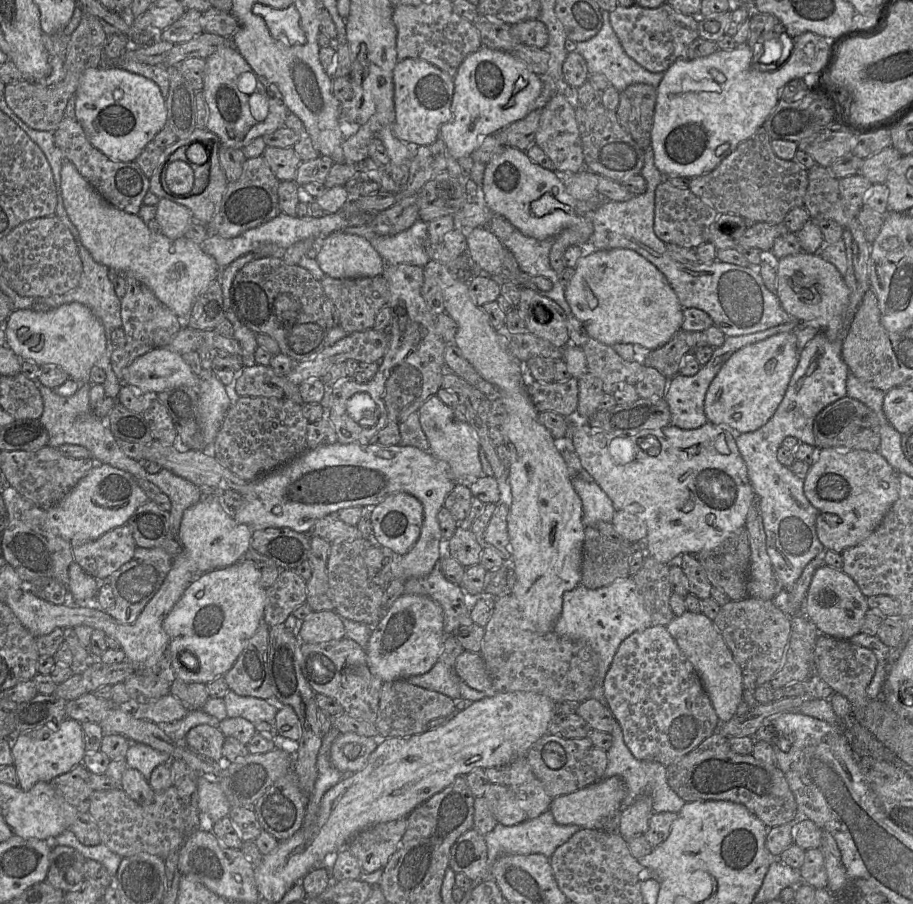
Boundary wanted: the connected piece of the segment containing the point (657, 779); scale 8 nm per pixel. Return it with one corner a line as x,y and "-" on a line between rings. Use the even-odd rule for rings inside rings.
616,721
612,732
612,745
607,750
608,765
603,778
620,776
627,787
627,795
622,802
622,809
631,805
637,798
649,795
653,801
653,812
674,812
678,814
686,803
669,786
667,779
667,768
653,761
639,760
633,756
624,742
620,725

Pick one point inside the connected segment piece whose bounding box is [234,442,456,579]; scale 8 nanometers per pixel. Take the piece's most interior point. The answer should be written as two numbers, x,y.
319,482

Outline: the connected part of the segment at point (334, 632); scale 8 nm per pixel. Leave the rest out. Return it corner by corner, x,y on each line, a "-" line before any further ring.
335,610
312,611
302,621
299,639
302,643
317,644
342,639
346,630

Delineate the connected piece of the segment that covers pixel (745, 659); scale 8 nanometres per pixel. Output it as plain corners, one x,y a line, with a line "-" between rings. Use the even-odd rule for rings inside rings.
747,597
720,607
713,623
741,669
745,689
753,692
757,687
768,684
781,668
790,639
791,621
773,601

